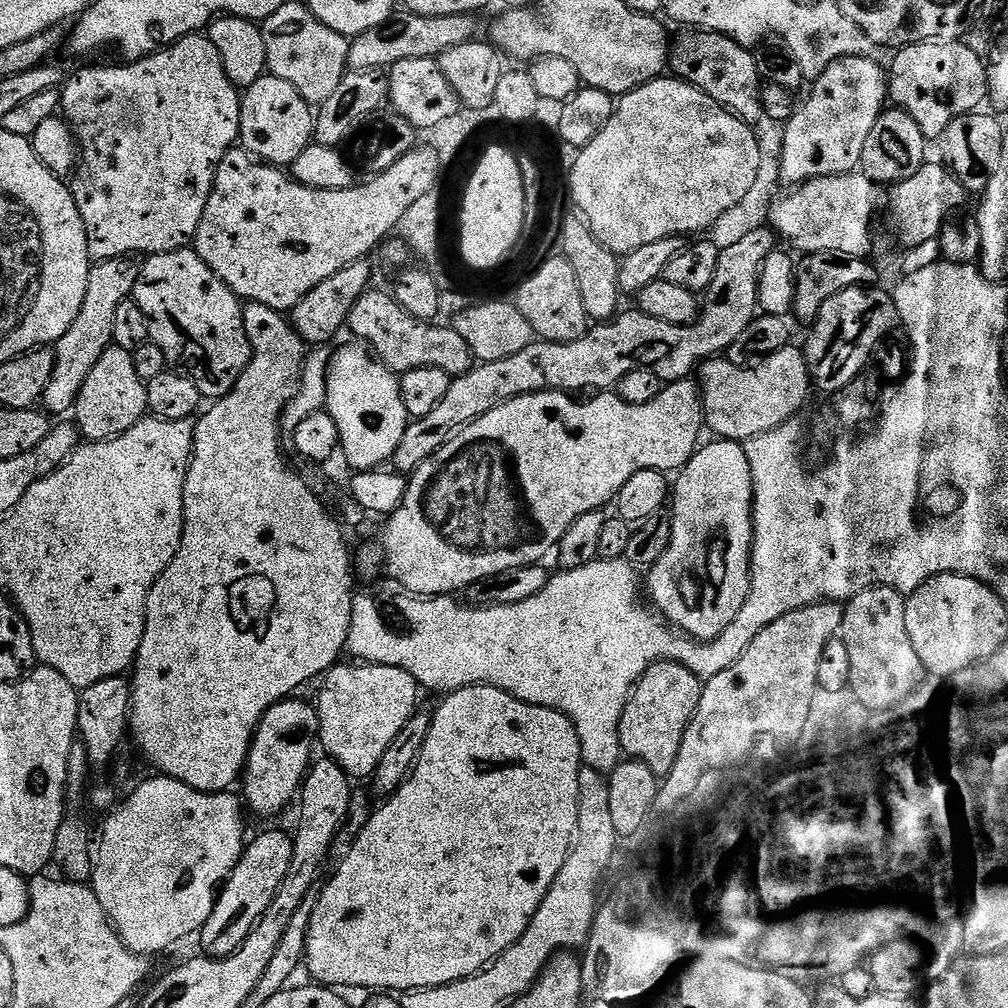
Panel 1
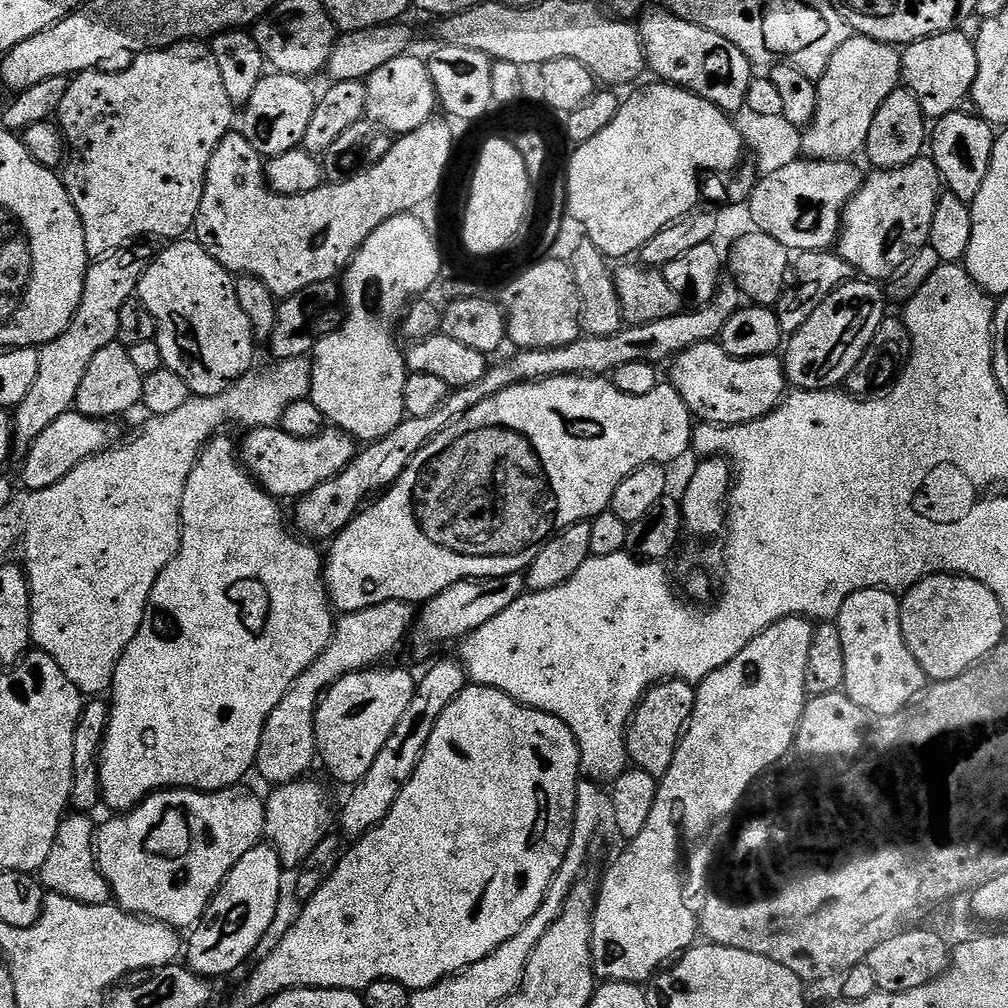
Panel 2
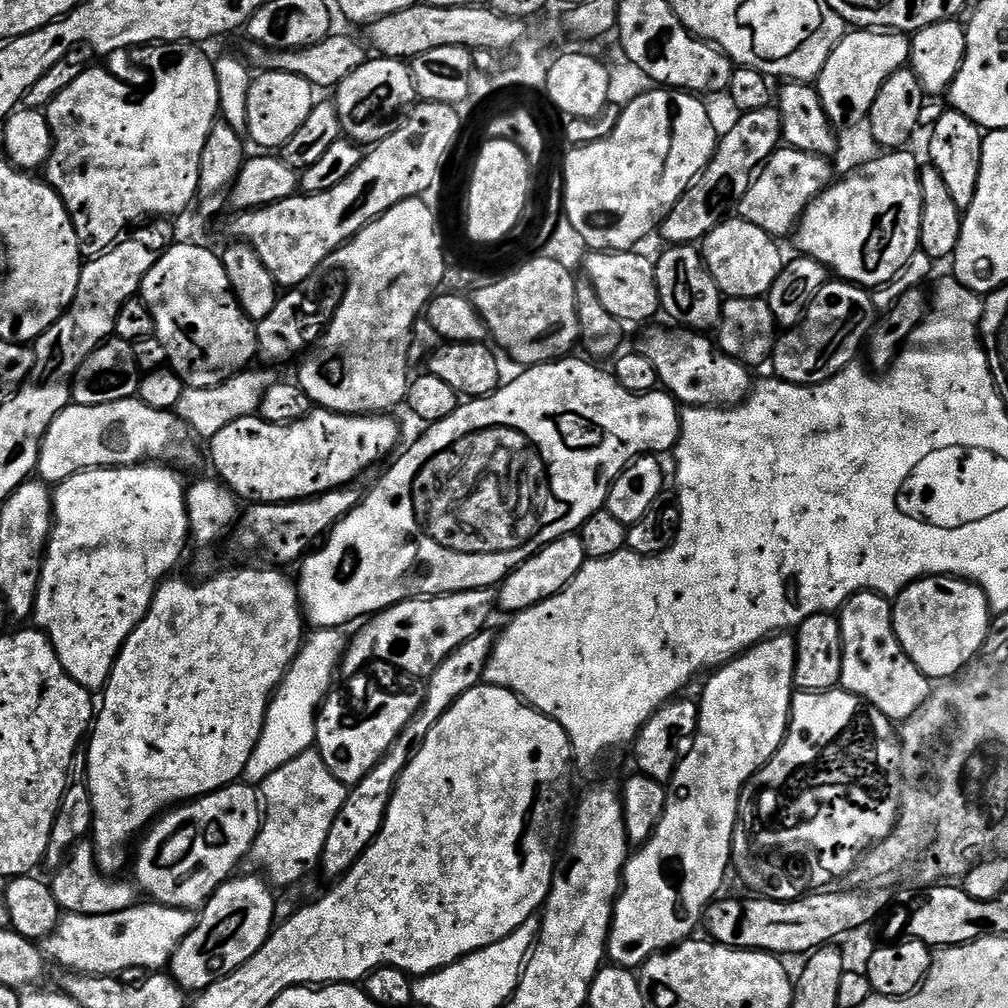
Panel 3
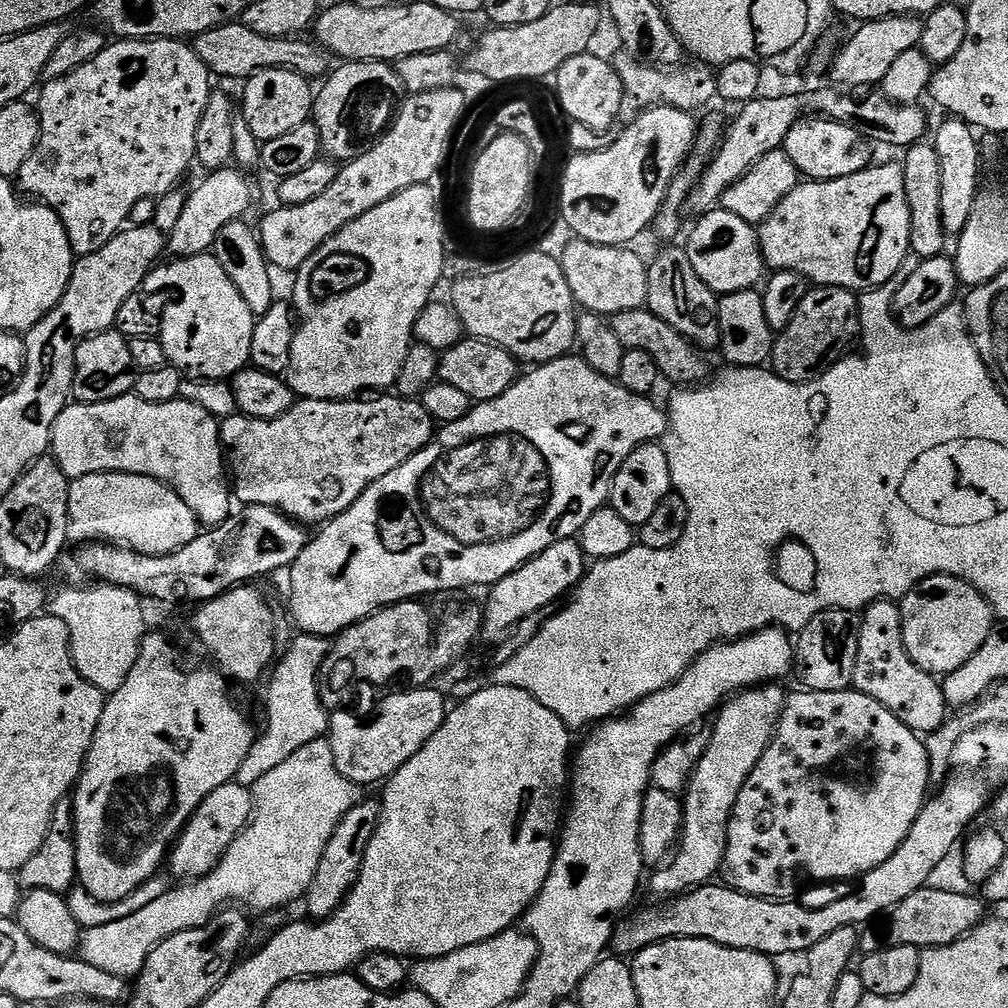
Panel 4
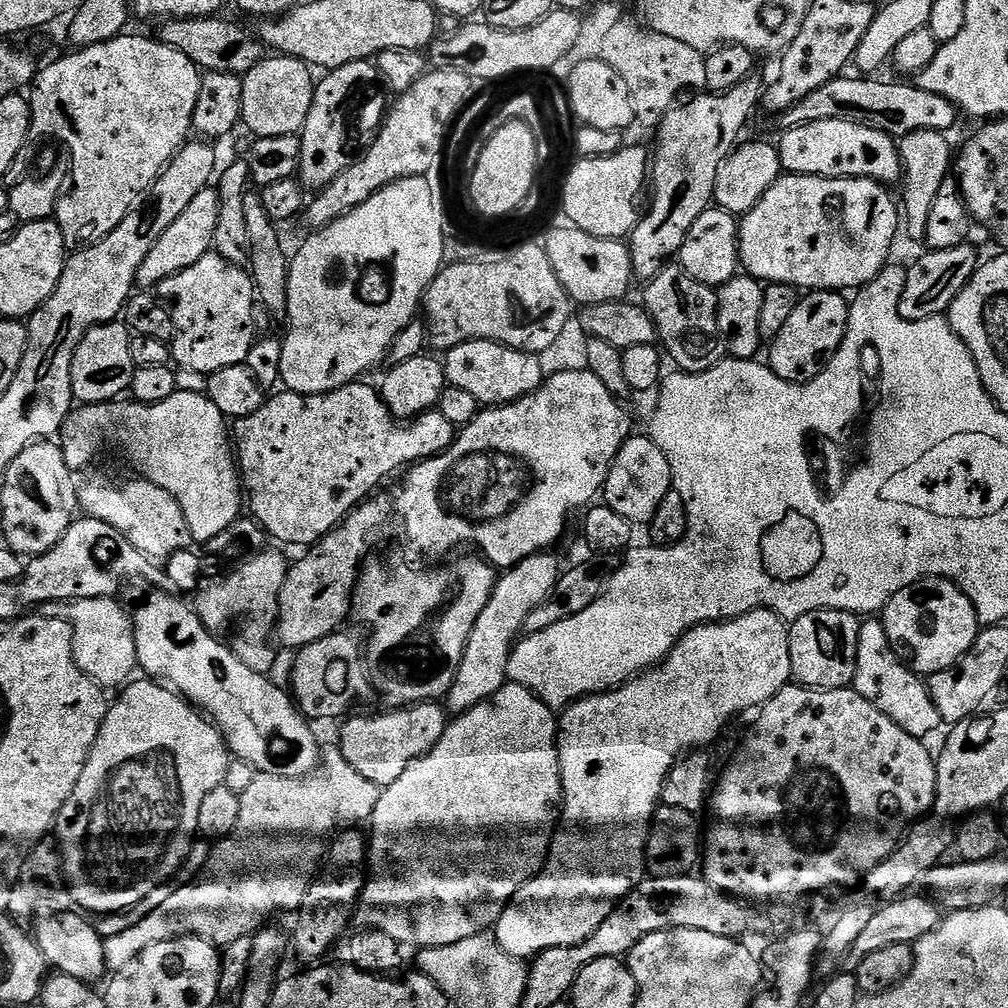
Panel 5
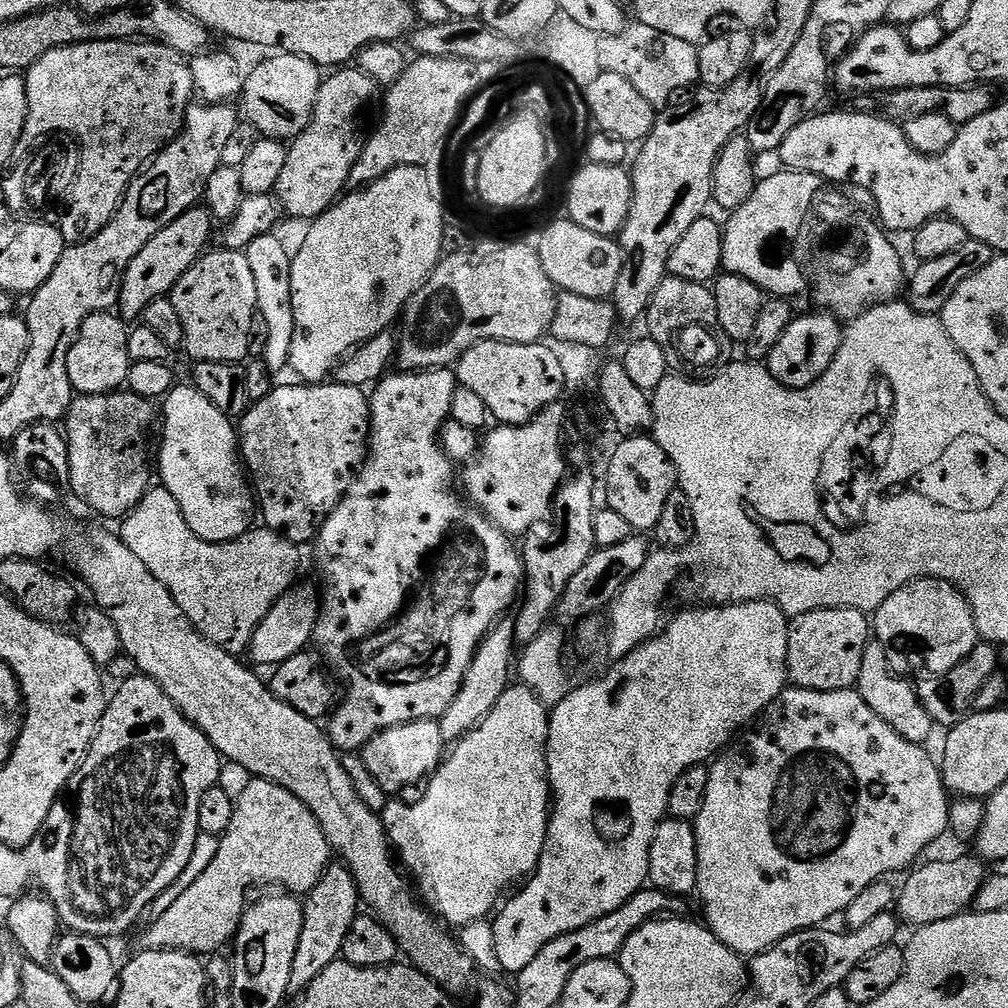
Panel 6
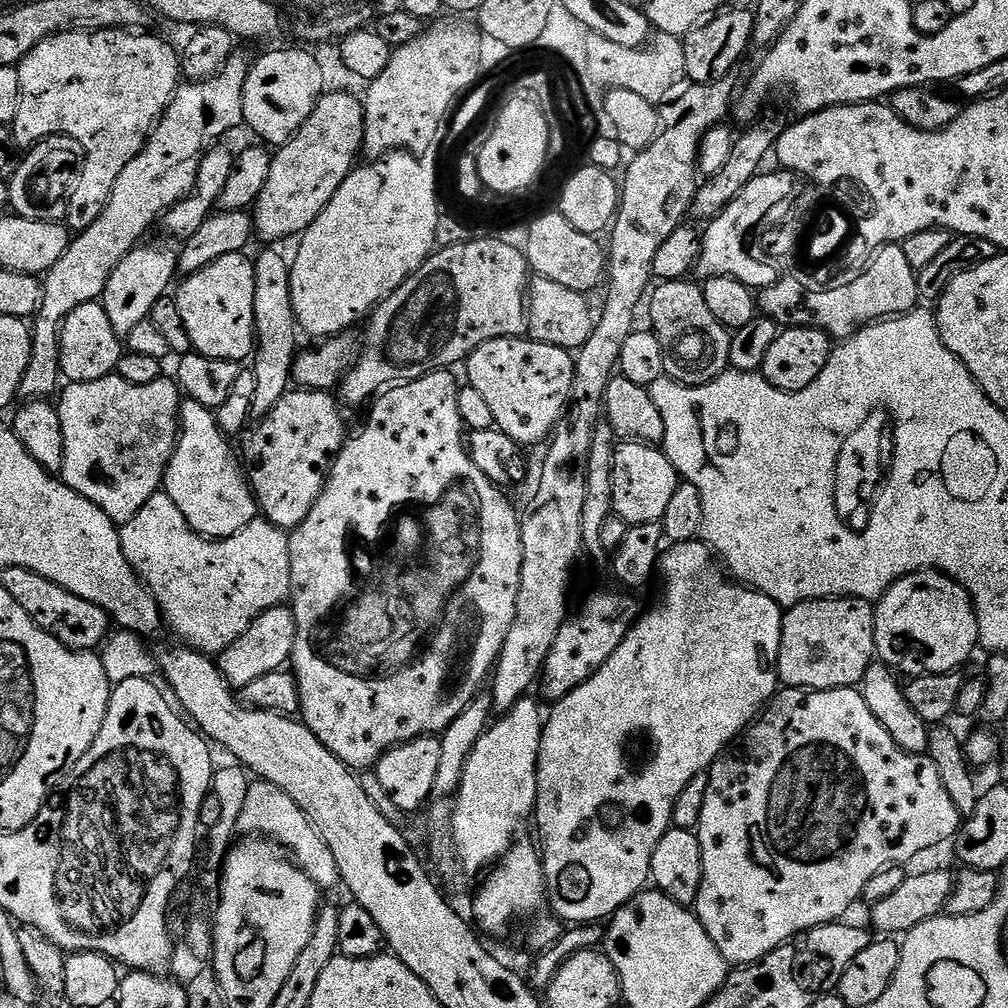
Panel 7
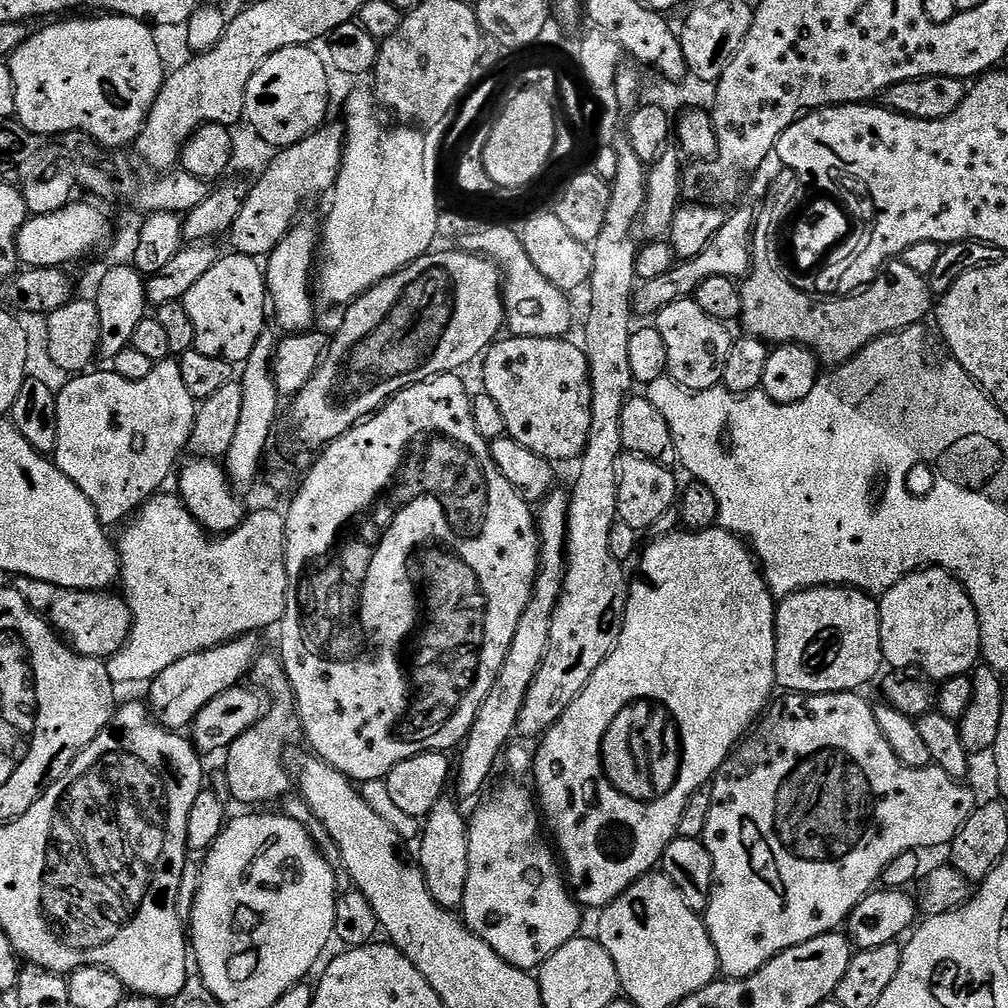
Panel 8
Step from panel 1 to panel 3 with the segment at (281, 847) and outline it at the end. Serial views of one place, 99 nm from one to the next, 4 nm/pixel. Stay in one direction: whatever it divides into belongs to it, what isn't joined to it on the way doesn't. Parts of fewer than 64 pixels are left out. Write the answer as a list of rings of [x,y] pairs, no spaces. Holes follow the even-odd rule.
[[[233,875],[210,897],[202,909],[202,915],[197,919],[196,928],[190,930],[188,937],[172,955],[170,975],[180,983],[185,993],[199,994],[214,981],[238,970],[238,966],[262,950],[277,923],[277,897],[267,879],[259,875],[240,875]]]

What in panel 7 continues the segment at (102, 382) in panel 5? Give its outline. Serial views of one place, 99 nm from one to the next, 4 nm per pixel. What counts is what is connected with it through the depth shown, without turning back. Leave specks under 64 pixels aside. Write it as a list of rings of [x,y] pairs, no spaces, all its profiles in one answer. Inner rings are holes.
[[[103,303],[78,306],[60,325],[60,375],[68,384],[94,382],[113,375],[125,351],[122,337],[114,334],[114,326],[110,326],[110,318],[106,318]]]

